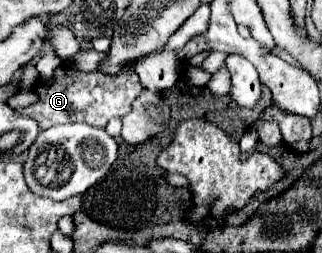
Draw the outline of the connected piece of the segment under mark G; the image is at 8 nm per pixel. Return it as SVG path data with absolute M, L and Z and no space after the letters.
M60 64L54 70L52 78L40 78L40 82L36 84L34 92L38 94L38 102L26 108L18 108L18 112L34 118L40 124L40 130L70 122L84 122L104 128L110 118L122 118L132 110L132 102L140 94L140 90L140 78L132 70L124 70L120 72L120 76L102 76L102 72L80 72L70 64Z

